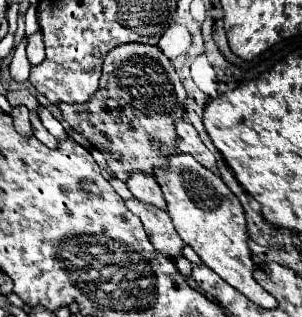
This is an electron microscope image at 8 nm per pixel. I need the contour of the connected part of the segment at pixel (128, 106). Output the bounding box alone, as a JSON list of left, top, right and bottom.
[60,43,186,181]

